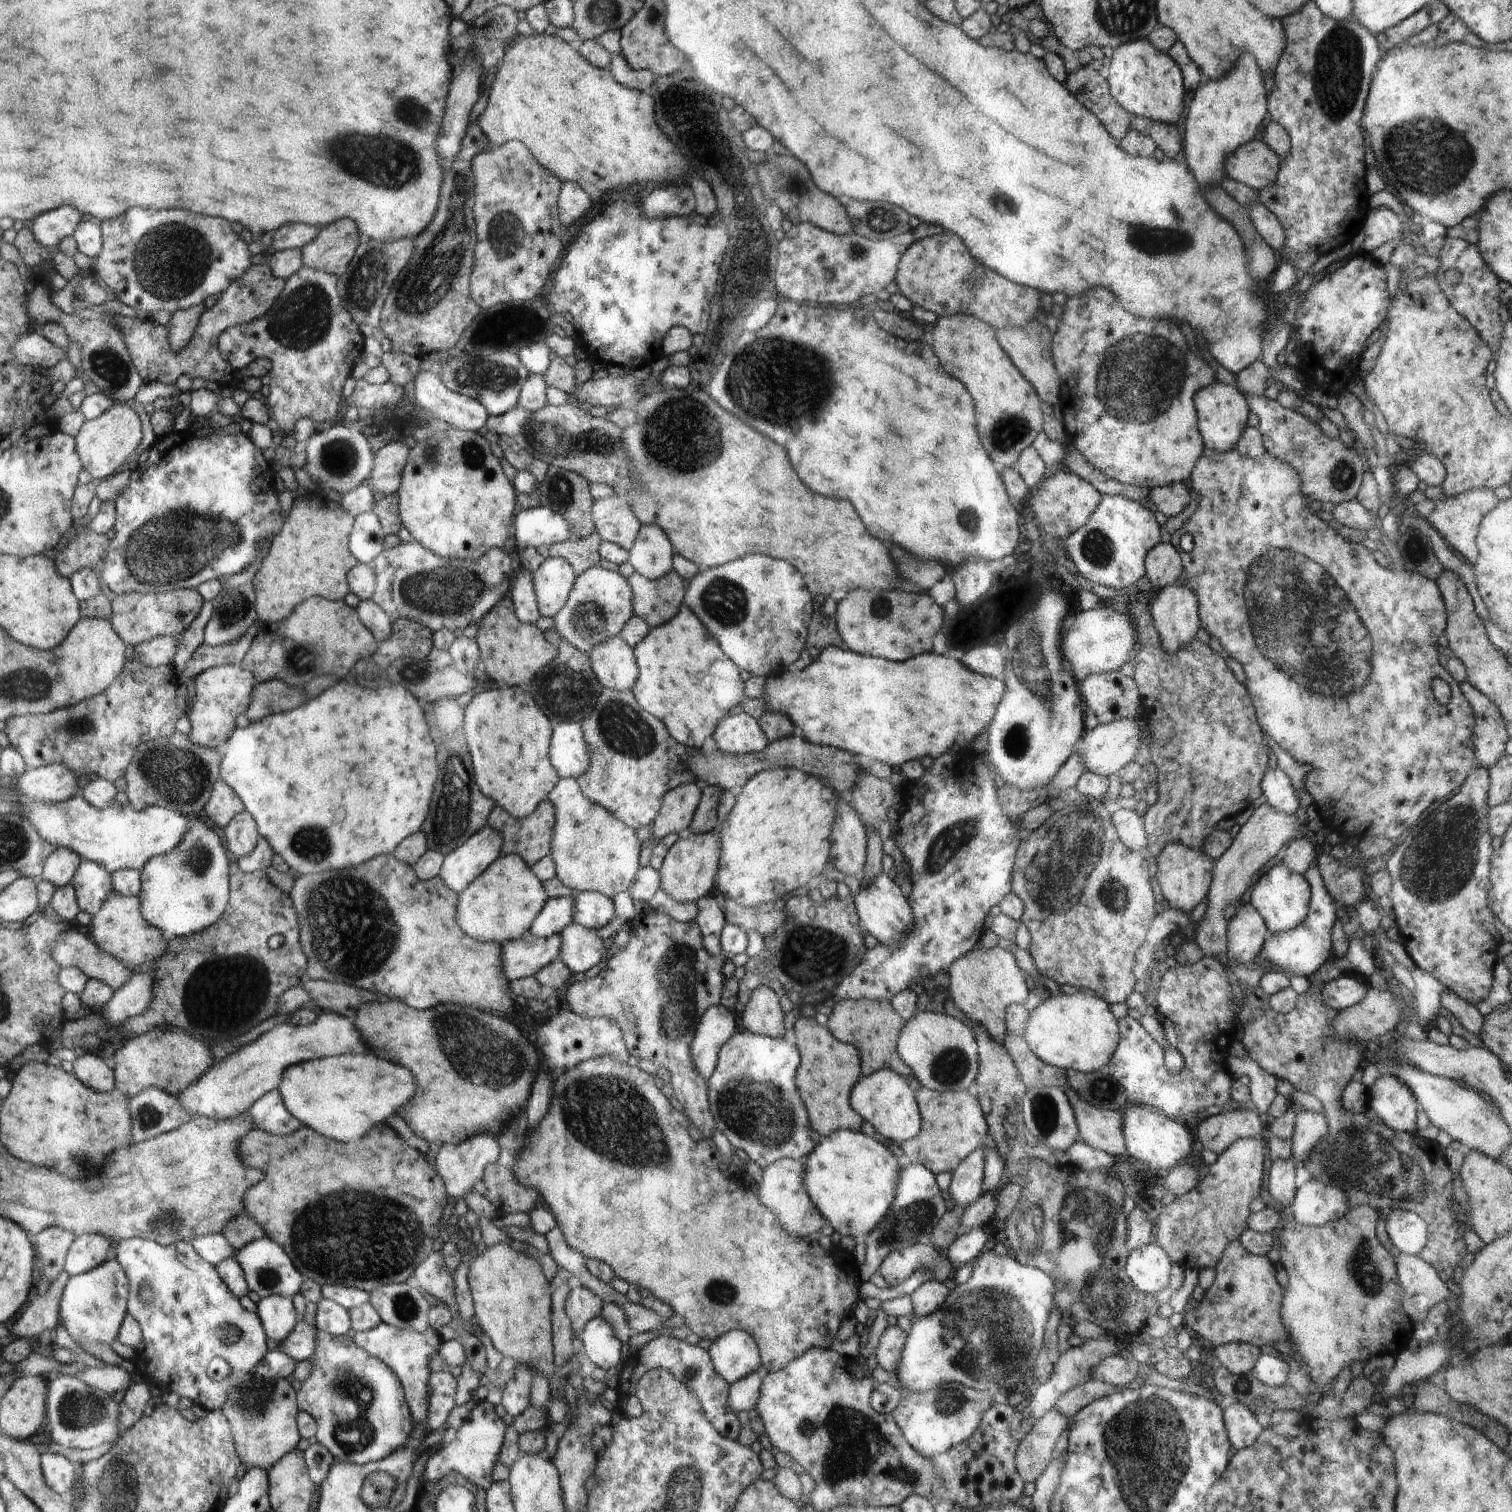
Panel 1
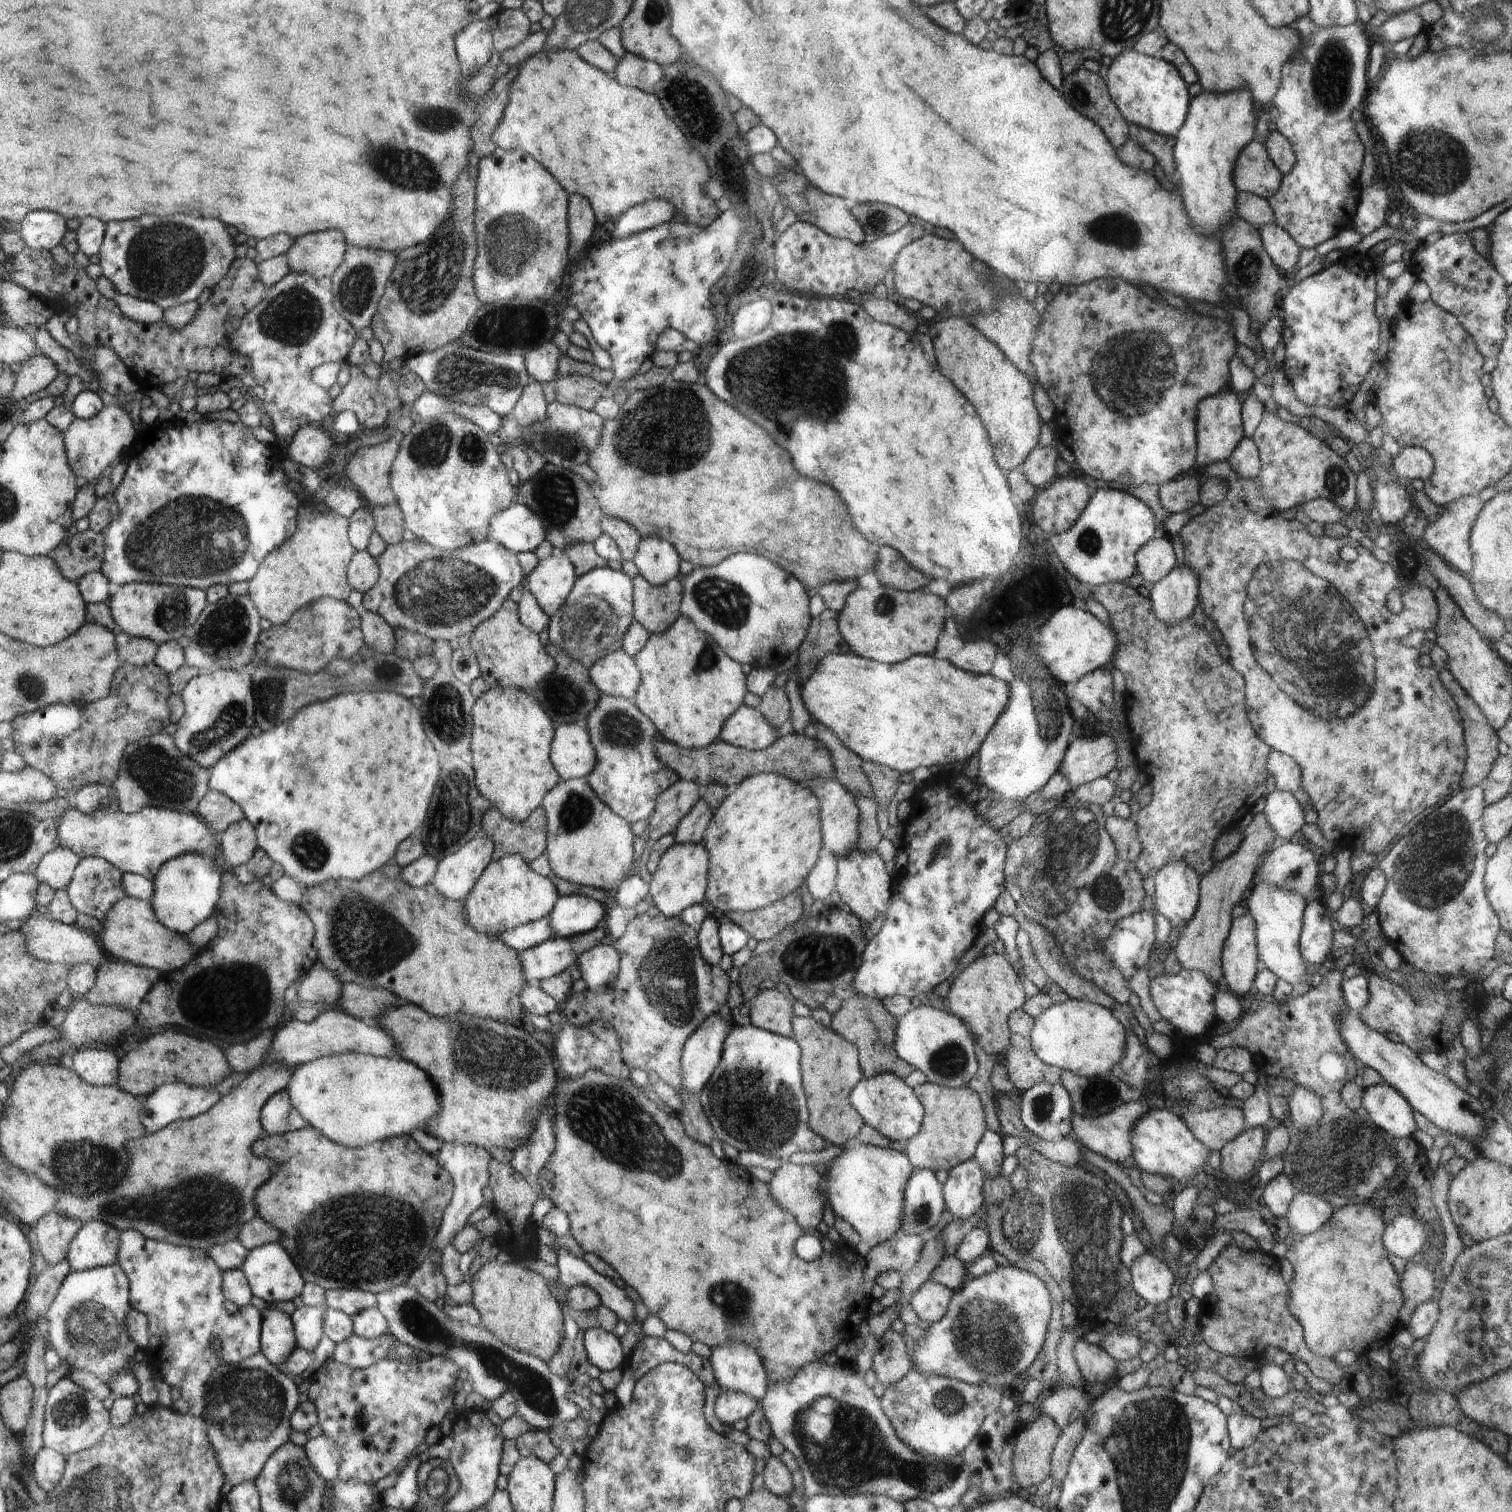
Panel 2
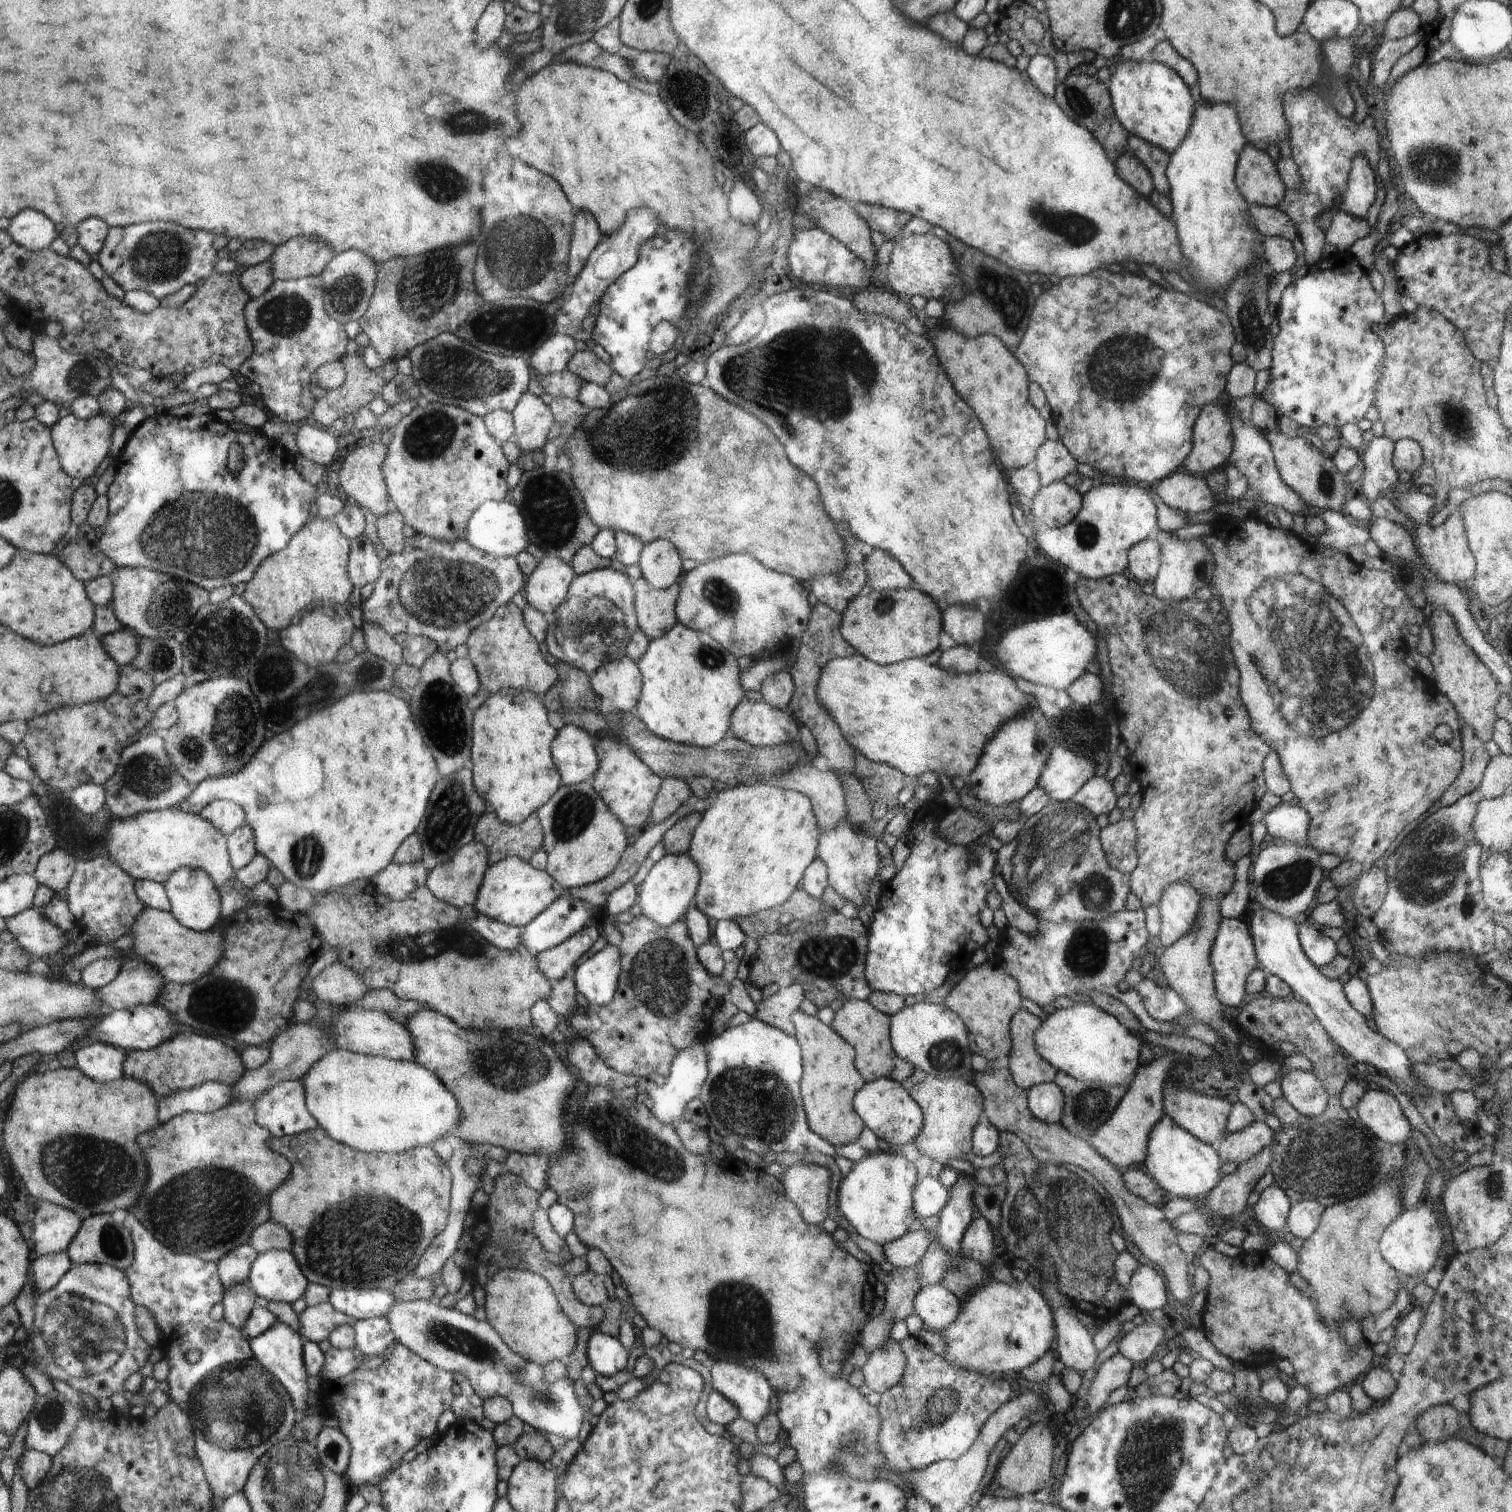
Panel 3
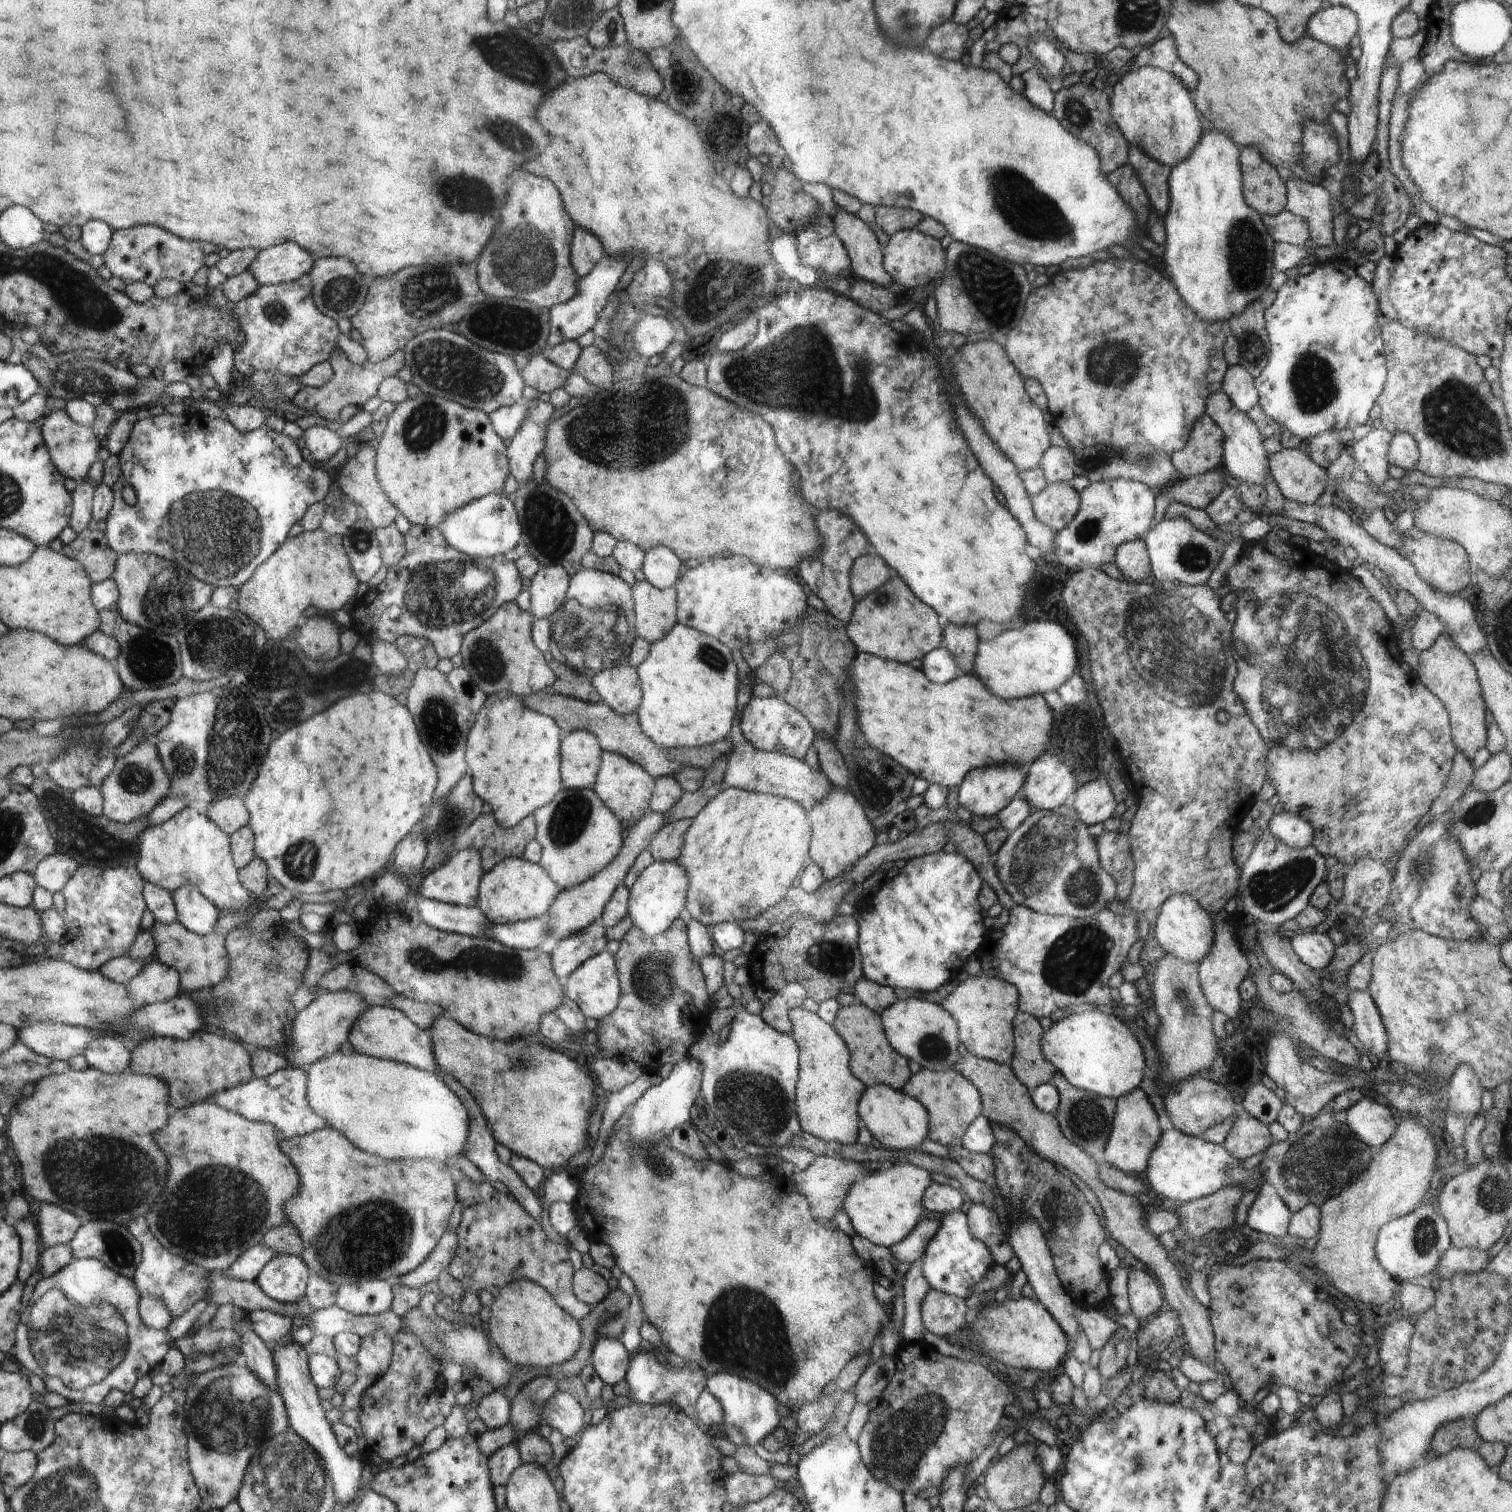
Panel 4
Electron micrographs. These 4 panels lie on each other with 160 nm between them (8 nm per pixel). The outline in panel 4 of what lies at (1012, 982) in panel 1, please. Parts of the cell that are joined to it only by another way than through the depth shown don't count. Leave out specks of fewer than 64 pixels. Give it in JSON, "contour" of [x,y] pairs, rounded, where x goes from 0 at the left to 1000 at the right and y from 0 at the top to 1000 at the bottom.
{"contour":[[[648,644],[633,652],[624,663],[624,667],[632,673],[636,688],[642,697],[668,704],[671,696],[670,675],[674,668],[673,661],[673,654],[669,650]]]}

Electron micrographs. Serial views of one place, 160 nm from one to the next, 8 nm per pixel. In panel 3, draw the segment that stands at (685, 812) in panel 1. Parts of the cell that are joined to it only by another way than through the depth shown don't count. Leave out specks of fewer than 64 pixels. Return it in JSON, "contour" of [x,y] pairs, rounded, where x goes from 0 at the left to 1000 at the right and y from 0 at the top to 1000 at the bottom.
{"contour":[[[446,514],[438,515],[434,530],[431,533],[431,546],[439,544],[448,536],[448,533],[456,532],[458,529],[458,524],[452,516]]]}

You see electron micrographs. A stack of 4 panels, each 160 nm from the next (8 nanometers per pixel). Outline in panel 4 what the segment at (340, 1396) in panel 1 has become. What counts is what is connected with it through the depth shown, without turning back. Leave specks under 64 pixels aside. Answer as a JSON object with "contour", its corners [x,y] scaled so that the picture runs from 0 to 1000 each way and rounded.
{"contour":[[[263,880],[259,886],[260,897],[257,904],[239,920],[235,931],[240,948],[239,957],[242,959],[239,966],[243,968],[242,961],[249,962],[254,966],[254,970],[262,963],[270,962],[274,956],[278,956],[284,946],[294,942],[290,930],[292,921],[288,919],[292,906],[291,901],[283,896],[284,893],[272,882]]]}

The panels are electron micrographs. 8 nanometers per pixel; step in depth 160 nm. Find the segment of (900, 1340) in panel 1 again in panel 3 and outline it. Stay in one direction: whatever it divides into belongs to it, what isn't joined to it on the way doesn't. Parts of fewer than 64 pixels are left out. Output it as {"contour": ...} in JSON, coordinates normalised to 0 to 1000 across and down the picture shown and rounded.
{"contour":[[[588,886],[575,895],[569,907],[575,921],[582,923],[595,916],[599,904],[600,898],[598,897],[597,890],[593,886]]]}

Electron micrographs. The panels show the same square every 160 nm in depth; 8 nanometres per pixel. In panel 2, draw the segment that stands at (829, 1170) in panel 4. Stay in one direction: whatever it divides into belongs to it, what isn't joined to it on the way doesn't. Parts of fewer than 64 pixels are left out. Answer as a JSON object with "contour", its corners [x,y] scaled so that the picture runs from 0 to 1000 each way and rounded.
{"contour":[[[517,769],[515,772],[511,775],[511,778],[509,782],[510,790],[513,792],[515,796],[521,802],[524,802],[526,807],[532,813],[536,812],[540,813],[544,807],[544,802],[545,802],[545,796],[542,794],[542,788],[541,788],[541,783],[542,783],[542,776],[540,774],[540,771],[527,771],[526,769]]]}

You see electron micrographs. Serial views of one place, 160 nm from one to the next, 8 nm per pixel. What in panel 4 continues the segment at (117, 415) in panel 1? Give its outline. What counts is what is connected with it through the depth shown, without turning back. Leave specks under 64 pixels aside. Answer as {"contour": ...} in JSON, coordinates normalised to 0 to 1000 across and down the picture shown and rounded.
{"contour":[[[38,271],[30,276],[28,286],[32,293],[32,299],[34,300],[36,309],[43,315],[51,319],[57,316],[60,308],[63,304],[65,300],[65,290],[61,282],[54,282],[49,279],[46,274],[42,271]]]}

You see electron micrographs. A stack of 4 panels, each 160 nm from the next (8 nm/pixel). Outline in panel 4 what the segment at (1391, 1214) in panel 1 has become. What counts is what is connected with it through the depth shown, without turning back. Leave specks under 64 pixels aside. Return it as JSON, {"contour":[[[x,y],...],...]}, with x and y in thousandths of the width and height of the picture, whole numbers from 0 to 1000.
{"contour":[[[939,796],[937,800],[920,807],[913,812],[909,823],[909,830],[914,839],[926,849],[947,843],[959,823],[957,808],[954,803],[947,797]]]}

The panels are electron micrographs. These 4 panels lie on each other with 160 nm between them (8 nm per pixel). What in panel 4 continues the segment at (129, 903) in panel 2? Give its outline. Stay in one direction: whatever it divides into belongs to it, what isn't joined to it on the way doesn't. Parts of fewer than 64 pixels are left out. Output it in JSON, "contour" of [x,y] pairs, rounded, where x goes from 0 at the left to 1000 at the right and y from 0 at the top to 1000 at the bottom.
{"contour":[[[168,598],[163,601],[147,602],[147,605],[146,606],[145,610],[142,611],[139,618],[128,617],[117,608],[111,611],[103,608],[101,613],[99,614],[103,624],[102,634],[118,642],[120,656],[128,657],[136,653],[141,653],[149,647],[150,643],[152,642],[151,630],[148,626],[149,619],[156,612],[164,610],[169,604],[169,602],[171,601]]]}

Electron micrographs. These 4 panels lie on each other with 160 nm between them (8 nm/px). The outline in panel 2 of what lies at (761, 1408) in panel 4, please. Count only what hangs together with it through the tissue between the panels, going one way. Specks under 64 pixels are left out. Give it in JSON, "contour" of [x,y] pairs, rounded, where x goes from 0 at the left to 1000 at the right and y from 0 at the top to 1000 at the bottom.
{"contour":[[[483,887],[470,892],[469,900],[478,919],[492,921],[504,927],[509,910],[507,910],[505,899],[497,889]]]}

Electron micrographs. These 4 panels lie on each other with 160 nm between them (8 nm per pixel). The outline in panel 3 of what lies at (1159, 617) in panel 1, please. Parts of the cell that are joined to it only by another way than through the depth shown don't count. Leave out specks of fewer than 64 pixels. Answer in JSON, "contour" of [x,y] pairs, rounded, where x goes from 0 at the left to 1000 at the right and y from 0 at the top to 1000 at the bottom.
{"contour":[[[768,347],[762,356],[767,360],[767,376],[760,387],[760,390],[764,394],[775,396],[775,397],[786,397],[790,394],[792,390],[800,388],[804,377],[803,369],[794,355],[790,357],[789,356],[780,357],[777,353],[776,354],[774,352],[769,352]]]}

